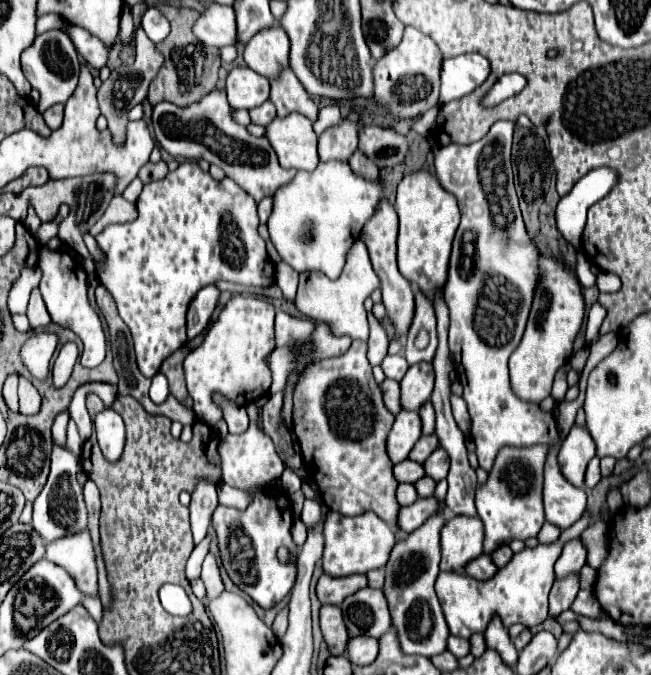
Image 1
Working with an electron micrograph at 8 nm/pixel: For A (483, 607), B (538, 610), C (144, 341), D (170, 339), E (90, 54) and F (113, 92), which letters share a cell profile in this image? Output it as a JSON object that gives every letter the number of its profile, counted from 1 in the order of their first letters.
{"A":1,"B":1,"C":2,"D":2,"E":3,"F":4}

